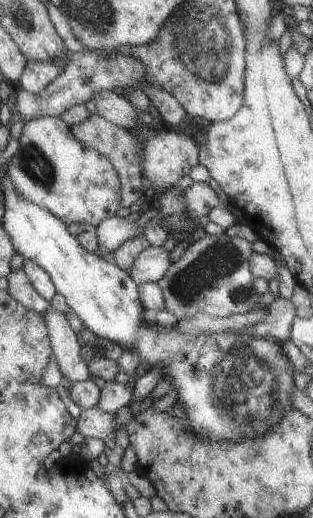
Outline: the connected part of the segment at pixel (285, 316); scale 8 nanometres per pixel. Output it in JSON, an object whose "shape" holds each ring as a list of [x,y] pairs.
{"shape":[[[278,297],[269,305],[269,314],[272,324],[268,325],[266,321],[255,323],[253,327],[245,329],[243,333],[251,333],[253,337],[273,337],[277,341],[289,340],[289,329],[293,319],[296,317],[295,305],[293,301]]]}

